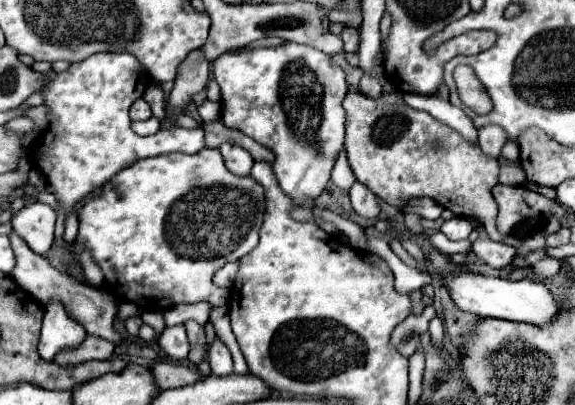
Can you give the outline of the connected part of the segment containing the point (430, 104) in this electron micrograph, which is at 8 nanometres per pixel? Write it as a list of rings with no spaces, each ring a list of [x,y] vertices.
[[[403,93],[403,101],[409,107],[415,107],[419,111],[427,111],[431,117],[439,119],[445,125],[455,127],[467,141],[477,143],[477,129],[471,125],[471,119],[461,111],[455,109],[447,99],[441,97],[429,97],[429,95],[417,95],[417,93]]]

